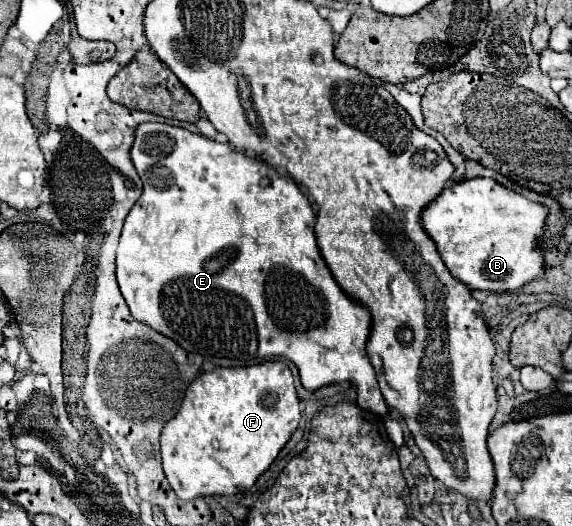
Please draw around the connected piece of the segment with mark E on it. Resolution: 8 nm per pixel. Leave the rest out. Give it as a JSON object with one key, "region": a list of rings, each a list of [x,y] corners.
{"region":[[[141,123],[135,131],[131,159],[143,181],[143,195],[139,197],[139,201],[133,205],[133,209],[125,219],[121,241],[117,247],[117,283],[131,309],[131,315],[137,321],[163,333],[165,337],[173,339],[185,351],[203,355],[215,367],[245,367],[245,365],[267,361],[271,357],[285,357],[297,365],[301,383],[307,391],[317,391],[333,383],[349,381],[357,389],[357,405],[365,411],[385,417],[389,413],[389,407],[383,401],[383,395],[375,379],[375,371],[365,353],[365,345],[371,335],[371,311],[365,305],[357,303],[353,297],[349,297],[339,287],[333,273],[329,271],[313,233],[313,225],[315,225],[313,205],[309,197],[297,187],[297,183],[291,177],[277,175],[277,171],[271,165],[231,149],[227,143],[217,143],[213,139],[195,135],[183,127],[173,127],[167,123]]]}

